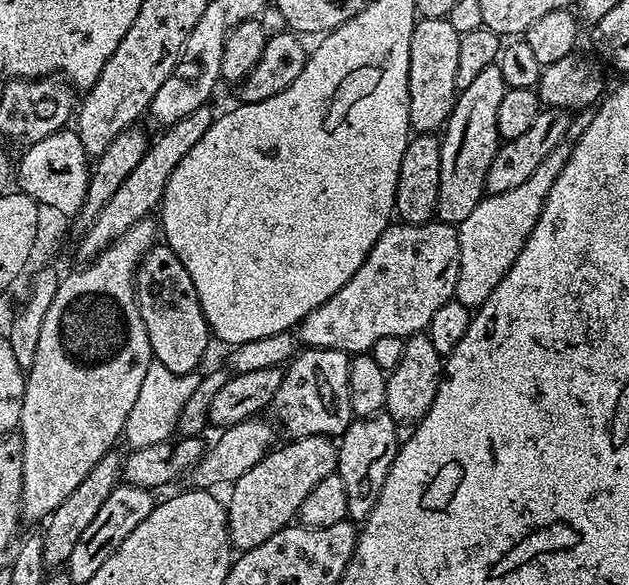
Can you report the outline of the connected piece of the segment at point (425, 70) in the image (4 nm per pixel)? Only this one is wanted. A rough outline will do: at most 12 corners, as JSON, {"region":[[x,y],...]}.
{"region":[[419,17],[410,45],[410,128],[445,127],[460,40]]}

